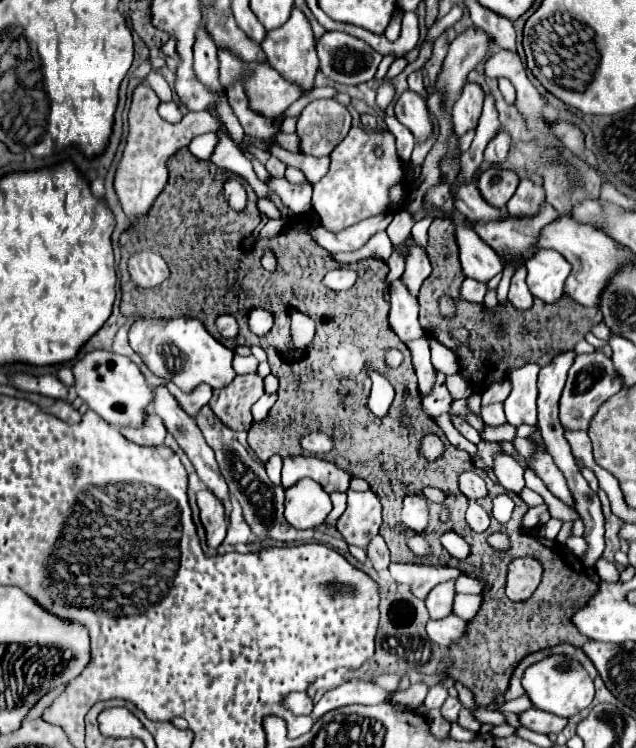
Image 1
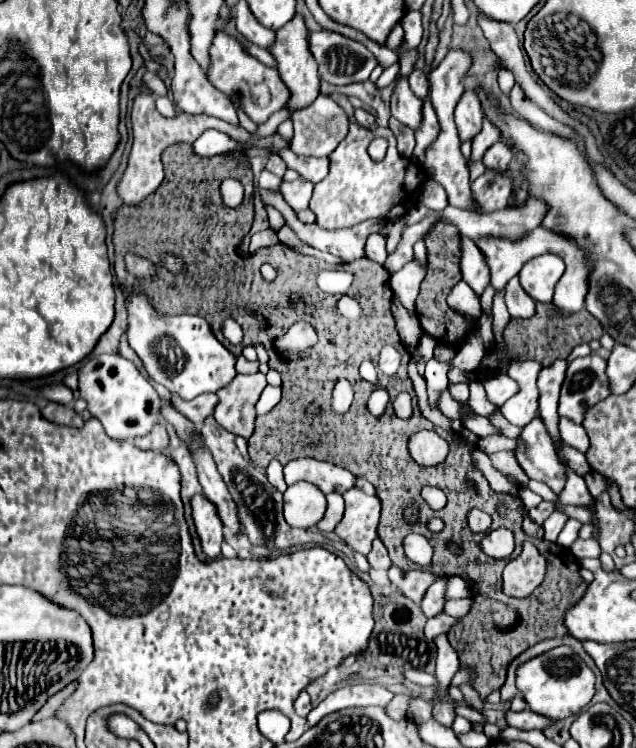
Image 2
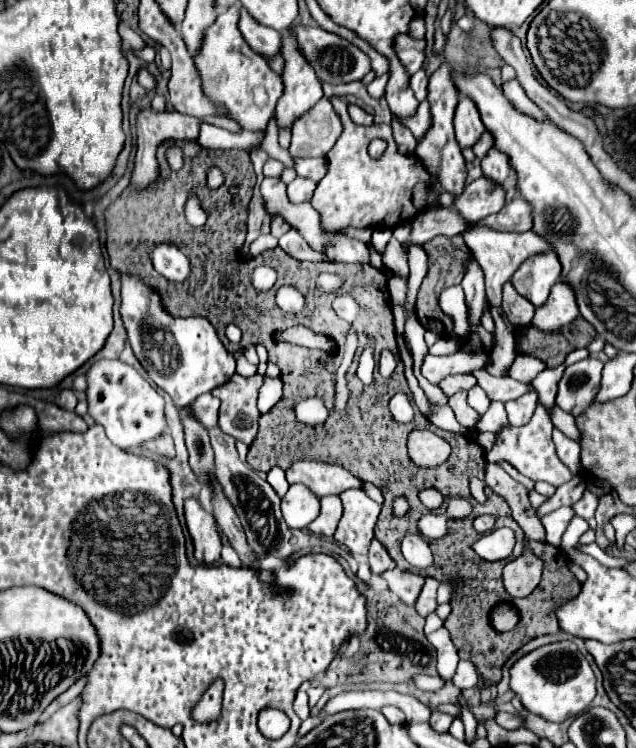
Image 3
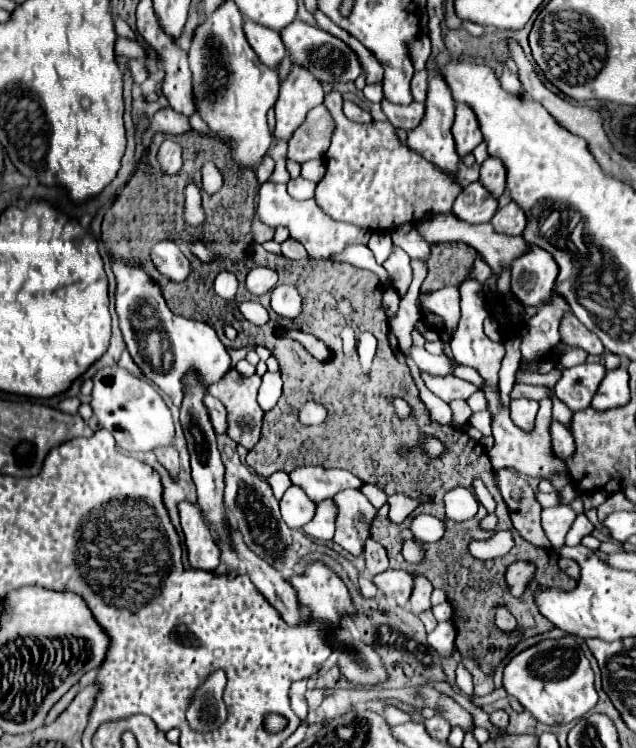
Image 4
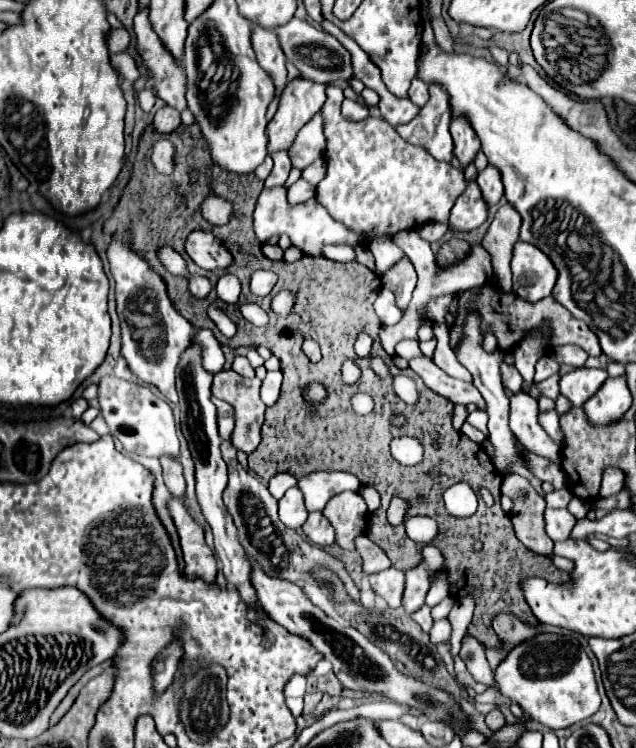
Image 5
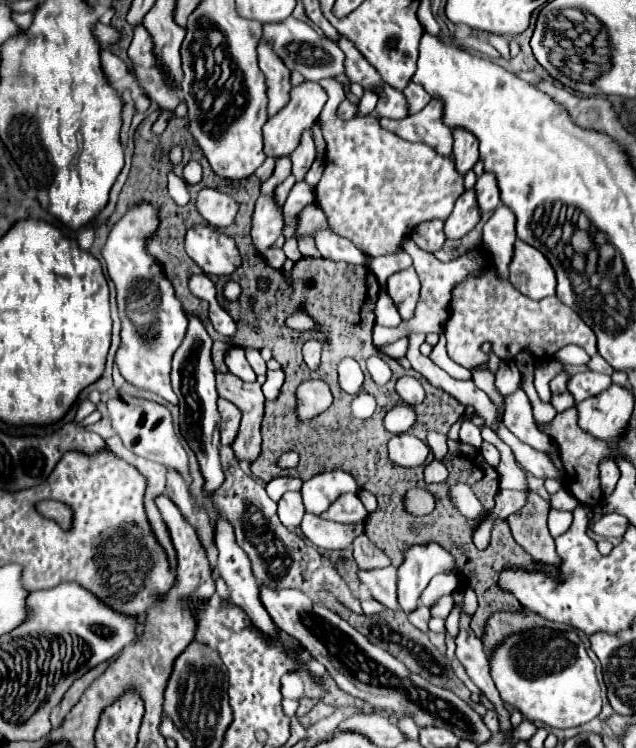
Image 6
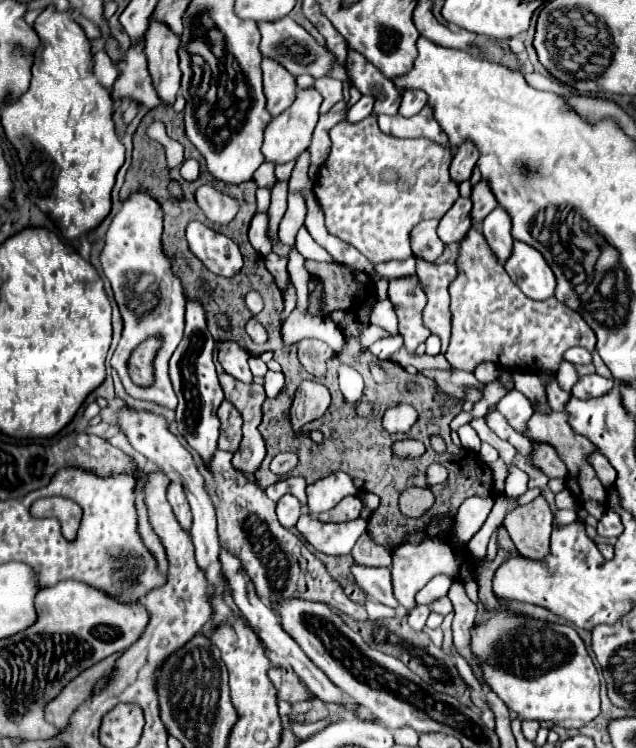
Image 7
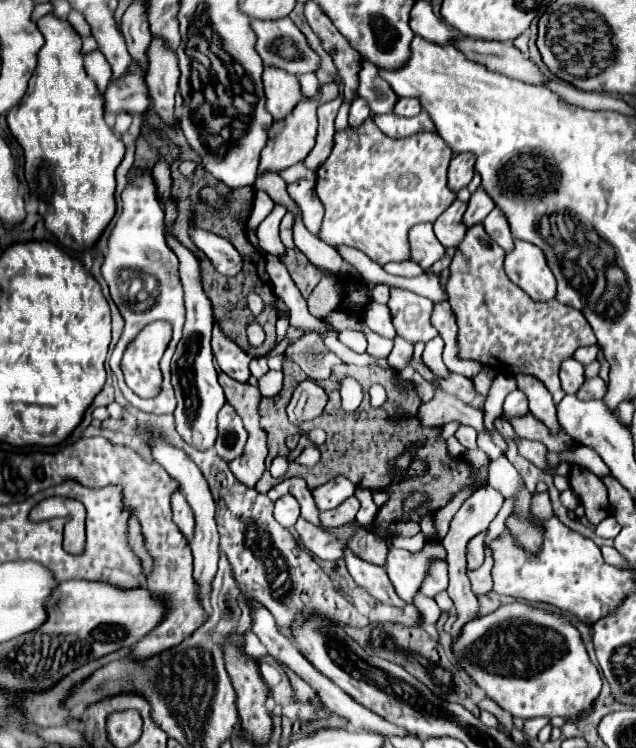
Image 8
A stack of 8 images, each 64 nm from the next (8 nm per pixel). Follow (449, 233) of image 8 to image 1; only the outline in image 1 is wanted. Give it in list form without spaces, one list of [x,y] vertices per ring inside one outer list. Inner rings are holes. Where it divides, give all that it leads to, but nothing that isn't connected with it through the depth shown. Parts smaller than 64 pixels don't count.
[[[490,166],[482,172],[478,178],[478,190],[482,198],[492,204],[494,208],[506,208],[506,202],[512,198],[518,186],[518,176],[512,170],[506,170],[502,166]]]

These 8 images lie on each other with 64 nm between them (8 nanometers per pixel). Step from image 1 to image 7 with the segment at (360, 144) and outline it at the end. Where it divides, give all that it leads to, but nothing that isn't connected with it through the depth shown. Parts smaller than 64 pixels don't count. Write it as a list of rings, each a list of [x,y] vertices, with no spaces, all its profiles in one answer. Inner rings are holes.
[[[318,78],[316,80],[316,84],[314,84],[314,88],[322,94],[322,106],[320,106],[320,112],[328,112],[334,104],[336,104],[336,100],[340,100],[340,86],[342,86],[342,82],[340,80],[334,80],[334,78]],[[370,114],[366,120],[358,124],[338,122],[330,130],[330,138],[332,138],[330,156],[320,166],[322,170],[318,172],[314,182],[314,194],[326,214],[326,230],[332,236],[352,244],[372,264],[410,258],[412,256],[410,230],[422,220],[430,218],[440,220],[460,196],[456,182],[452,182],[448,174],[452,162],[450,148],[444,148],[428,138],[400,140],[388,136],[378,128],[374,114]]]

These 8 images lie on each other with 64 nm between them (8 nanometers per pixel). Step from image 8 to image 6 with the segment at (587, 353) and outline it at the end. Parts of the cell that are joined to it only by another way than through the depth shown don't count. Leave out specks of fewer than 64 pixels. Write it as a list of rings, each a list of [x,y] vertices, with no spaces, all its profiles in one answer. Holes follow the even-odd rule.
[[[566,346],[556,354],[560,364],[588,364],[590,356],[580,346]]]

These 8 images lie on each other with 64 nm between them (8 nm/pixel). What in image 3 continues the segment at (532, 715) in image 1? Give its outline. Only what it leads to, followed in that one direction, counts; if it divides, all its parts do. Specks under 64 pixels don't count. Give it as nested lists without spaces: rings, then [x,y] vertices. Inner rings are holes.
[[[498,712],[496,714],[496,724],[506,728],[506,730],[512,730],[512,728],[520,728],[520,716],[514,716],[514,714],[508,714],[508,712]]]

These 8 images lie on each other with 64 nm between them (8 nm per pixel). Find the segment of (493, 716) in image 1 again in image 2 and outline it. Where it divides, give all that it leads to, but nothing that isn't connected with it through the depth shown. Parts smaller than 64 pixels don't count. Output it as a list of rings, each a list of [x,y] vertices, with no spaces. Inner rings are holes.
[[[457,704],[455,712],[457,716],[463,716],[473,723],[485,724],[485,717],[476,709]]]

